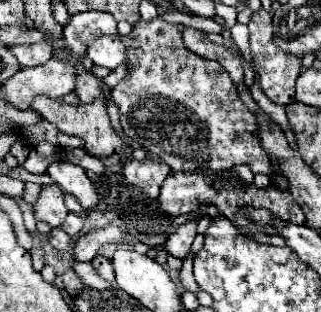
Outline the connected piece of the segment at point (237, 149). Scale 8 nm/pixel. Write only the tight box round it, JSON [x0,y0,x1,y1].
[112,17,272,175]

